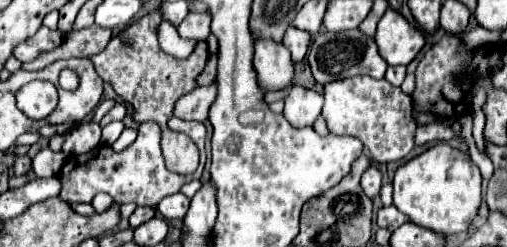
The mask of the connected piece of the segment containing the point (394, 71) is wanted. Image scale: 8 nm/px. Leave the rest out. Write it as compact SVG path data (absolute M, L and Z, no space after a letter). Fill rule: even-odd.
M389 66L385 72L385 80L393 86L401 86L401 82L405 80L405 66Z

